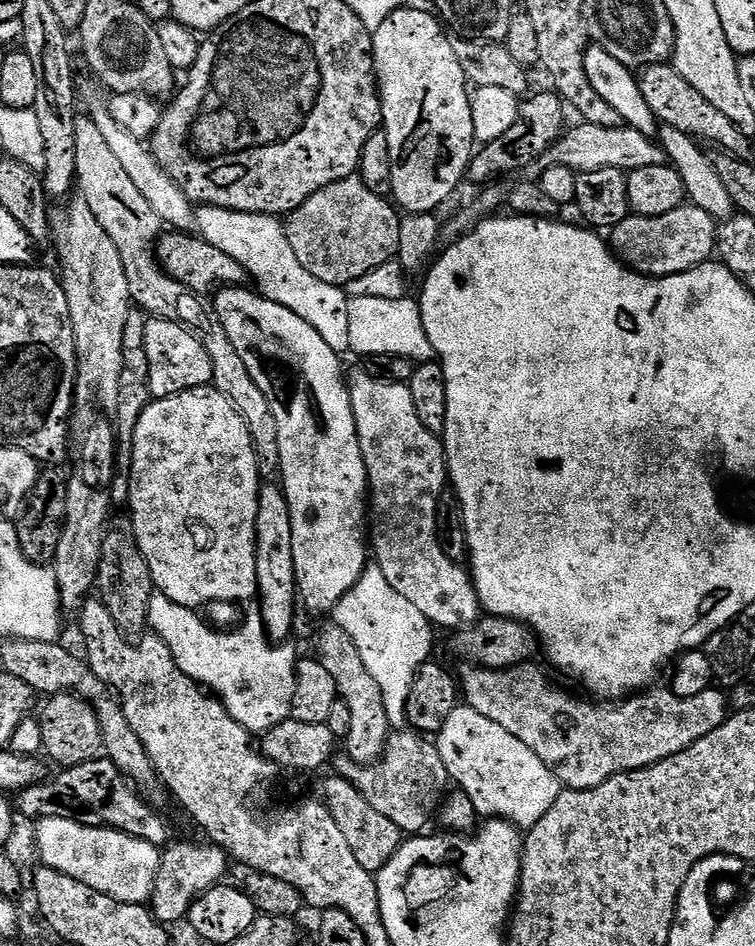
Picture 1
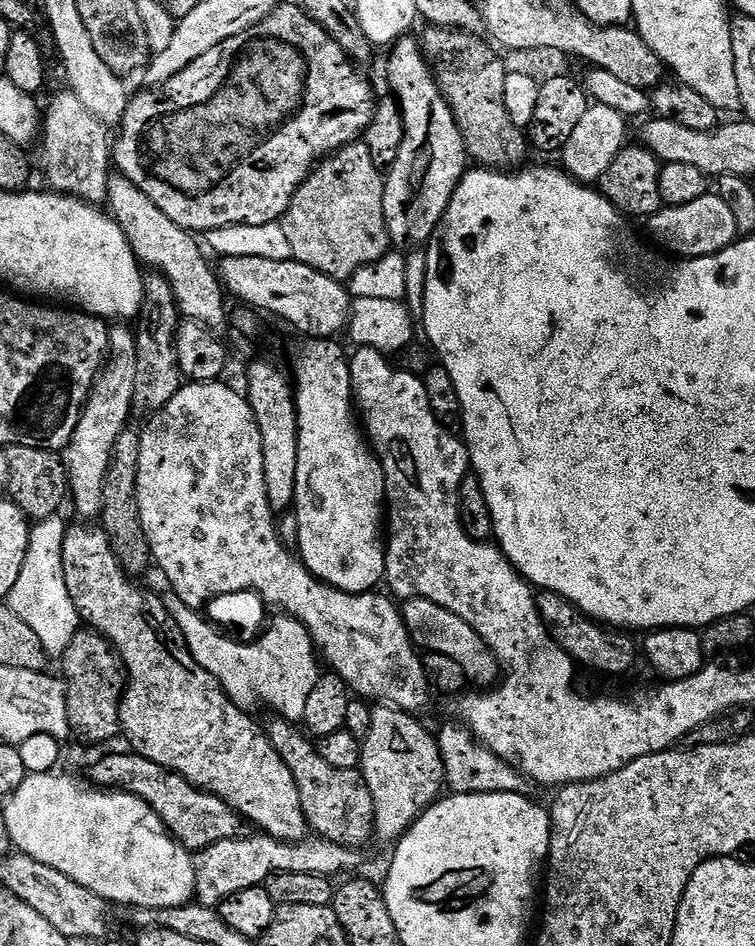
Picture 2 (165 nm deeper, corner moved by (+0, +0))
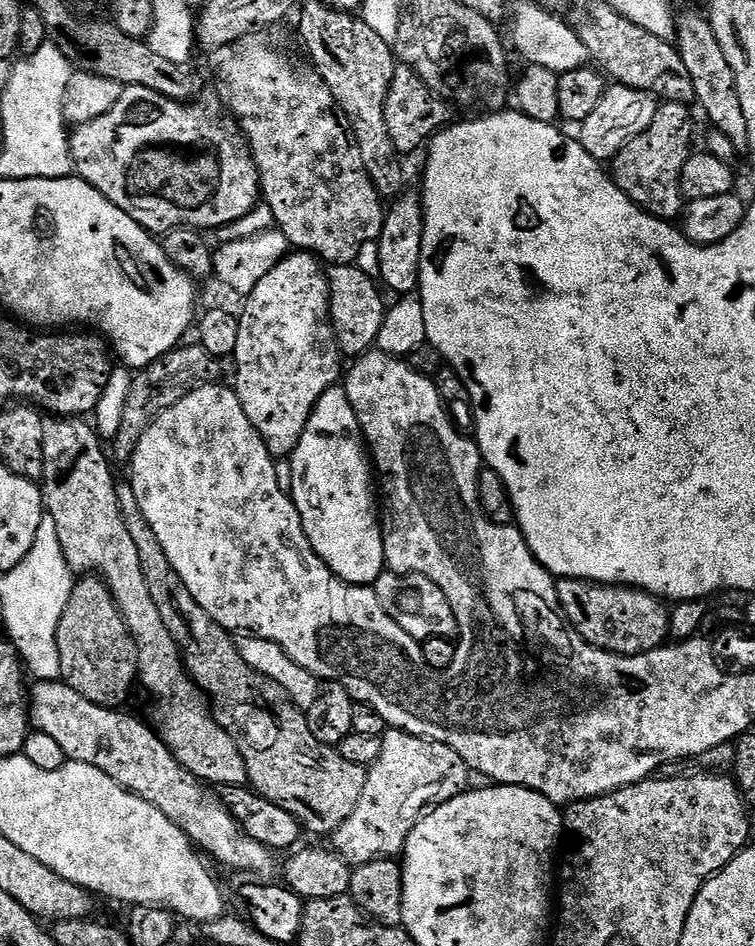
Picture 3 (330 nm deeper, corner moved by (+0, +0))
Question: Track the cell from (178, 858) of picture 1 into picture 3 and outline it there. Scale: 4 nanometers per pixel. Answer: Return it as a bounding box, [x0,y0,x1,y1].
[330,728,469,866]

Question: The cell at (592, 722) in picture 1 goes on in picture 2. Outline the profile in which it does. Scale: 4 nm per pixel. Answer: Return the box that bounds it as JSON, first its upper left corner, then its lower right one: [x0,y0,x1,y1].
[402,597,502,690]

